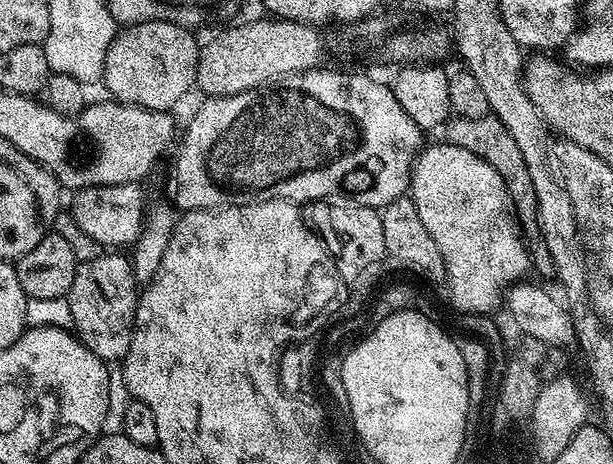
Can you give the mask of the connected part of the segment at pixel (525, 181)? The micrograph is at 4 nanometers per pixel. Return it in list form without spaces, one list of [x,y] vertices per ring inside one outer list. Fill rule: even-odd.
[[[492,114],[483,118],[453,116],[445,121],[443,125],[444,132],[444,143],[459,146],[463,150],[471,150],[471,154],[483,158],[483,162],[487,162],[487,166],[491,166],[491,170],[495,170],[495,174],[499,174],[499,178],[503,180],[505,188],[509,191],[511,211],[519,225],[519,231],[529,253],[532,271],[534,273],[537,271],[541,276],[556,277],[555,262],[551,262],[551,254],[547,250],[539,230],[535,186],[531,186],[531,177],[527,174],[526,163],[523,162],[523,156],[518,147],[515,146],[514,139],[507,132],[507,128],[503,126],[499,118]]]

